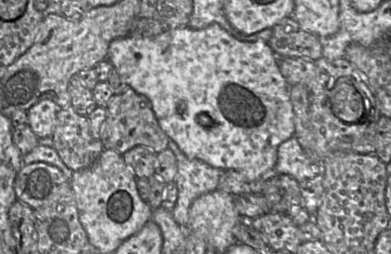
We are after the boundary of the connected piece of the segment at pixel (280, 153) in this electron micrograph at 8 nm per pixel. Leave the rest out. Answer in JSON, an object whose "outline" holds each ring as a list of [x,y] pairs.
{"outline":[[[292,136],[278,146],[273,172],[290,175],[301,183],[320,175],[321,167],[308,158],[297,138]]]}

